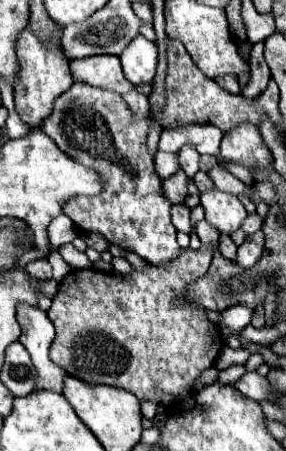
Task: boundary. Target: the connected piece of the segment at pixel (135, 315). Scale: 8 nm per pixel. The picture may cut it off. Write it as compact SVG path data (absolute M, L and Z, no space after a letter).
M201 246L201 250L183 248L179 256L165 266L147 264L145 270L133 270L125 276L99 270L93 272L93 268L71 270L59 282L53 306L47 310L47 316L55 324L57 332L49 348L49 358L67 374L83 382L123 388L135 394L139 400L157 402L161 392L179 396L183 390L195 384L203 370L215 364L225 346L225 340L221 344L219 326L207 318L207 312L201 308L201 304L195 302L187 292L187 286L207 272L209 262L211 250Z

